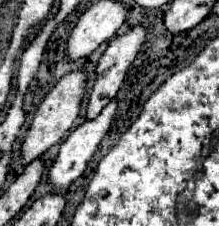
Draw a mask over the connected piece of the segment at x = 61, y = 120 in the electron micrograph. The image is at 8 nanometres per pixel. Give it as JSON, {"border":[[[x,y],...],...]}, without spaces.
{"border":[[[78,68],[66,76],[62,76],[56,86],[48,92],[48,96],[44,98],[44,102],[38,106],[36,114],[34,114],[34,120],[32,120],[32,126],[30,130],[26,132],[26,138],[22,142],[22,164],[30,164],[32,160],[36,160],[38,156],[42,156],[50,146],[58,144],[66,132],[72,128],[74,120],[78,118],[80,114],[80,102],[84,98],[84,92],[86,92],[86,82],[88,82],[88,74],[84,68]]]}

